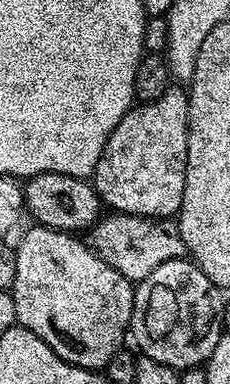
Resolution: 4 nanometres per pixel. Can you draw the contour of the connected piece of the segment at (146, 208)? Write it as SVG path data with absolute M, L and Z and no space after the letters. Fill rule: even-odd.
M170 86L158 100L149 104L138 103L129 109L109 135L103 154L94 170L91 183L97 195L114 213L125 212L129 216L173 218L181 210L183 186L187 170L187 142L189 141L189 93L184 87Z

